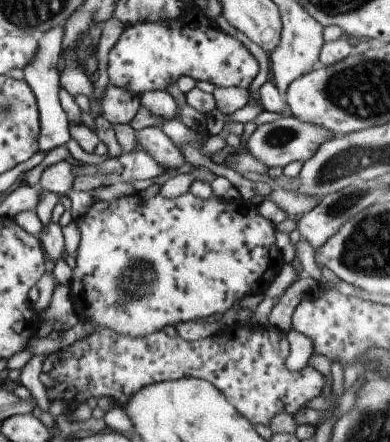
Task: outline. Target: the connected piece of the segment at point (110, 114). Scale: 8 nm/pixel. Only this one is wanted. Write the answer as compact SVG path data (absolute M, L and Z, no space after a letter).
M108 82L99 103L99 113L106 121L128 124L138 109L139 97Z

